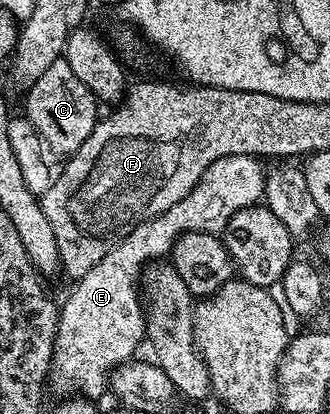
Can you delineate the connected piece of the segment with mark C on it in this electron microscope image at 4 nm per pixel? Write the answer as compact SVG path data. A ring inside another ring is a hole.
M64 57L53 60L53 64L49 64L49 68L45 68L45 72L41 72L41 76L30 83L28 90L31 91L27 94L26 118L35 125L44 143L56 155L74 154L81 148L81 144L85 144L89 132L93 132L97 121L97 99L89 92L89 88L85 88L85 84L81 84Z

